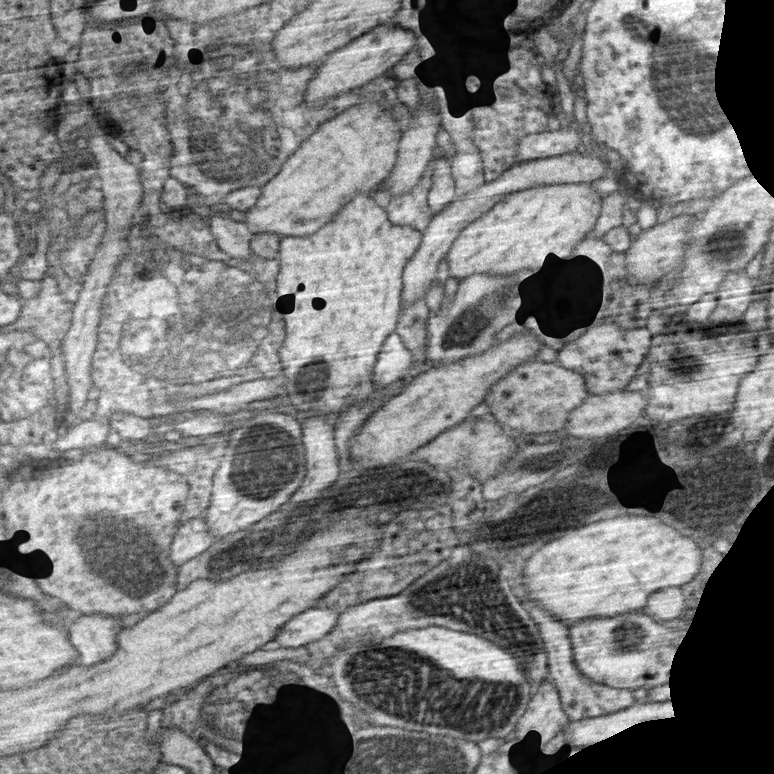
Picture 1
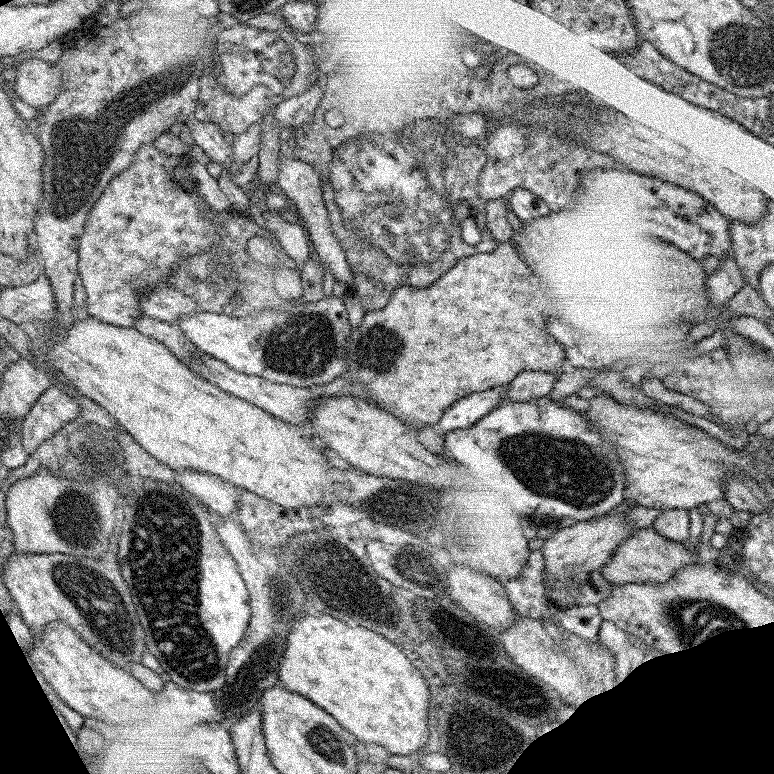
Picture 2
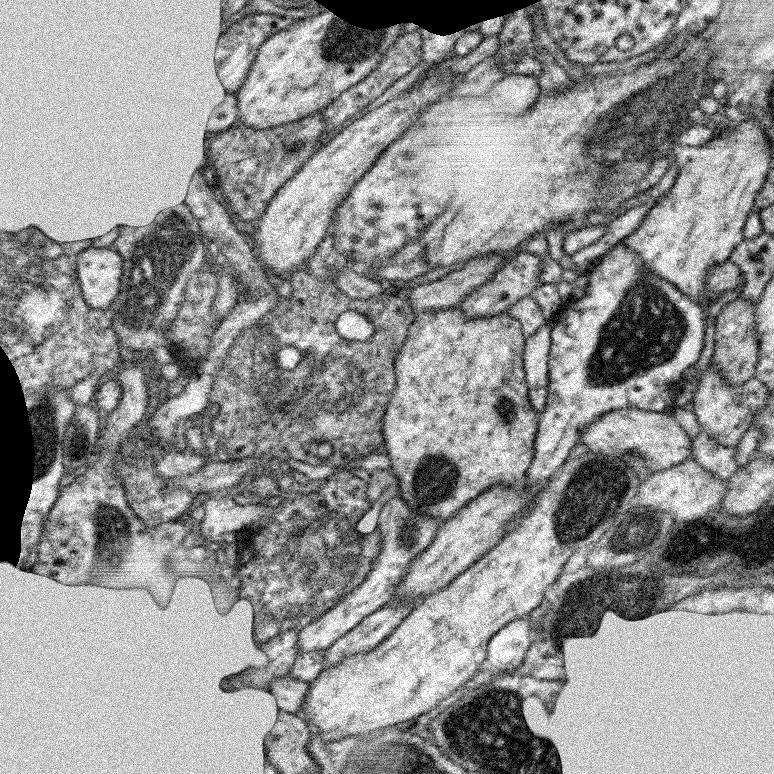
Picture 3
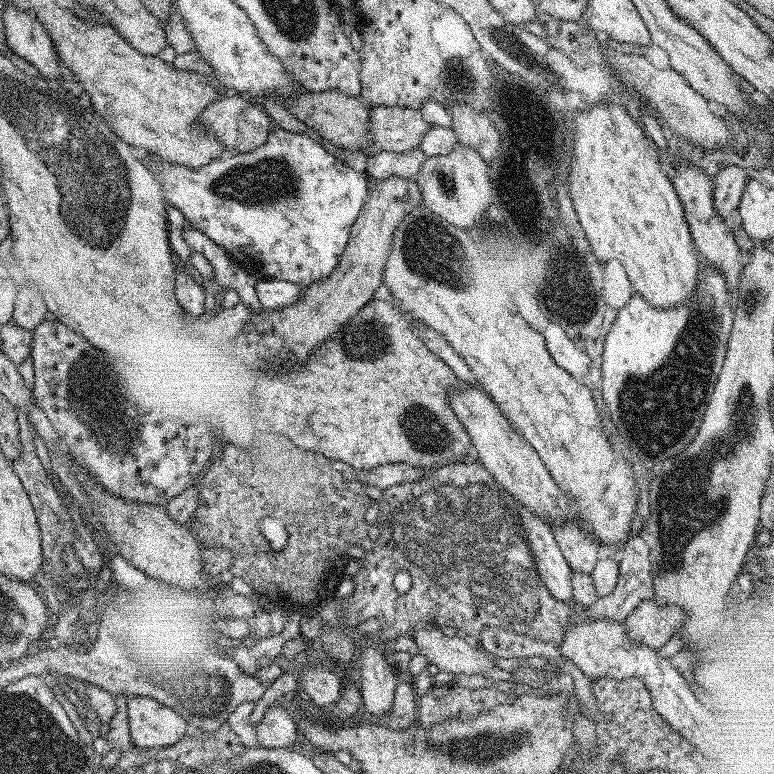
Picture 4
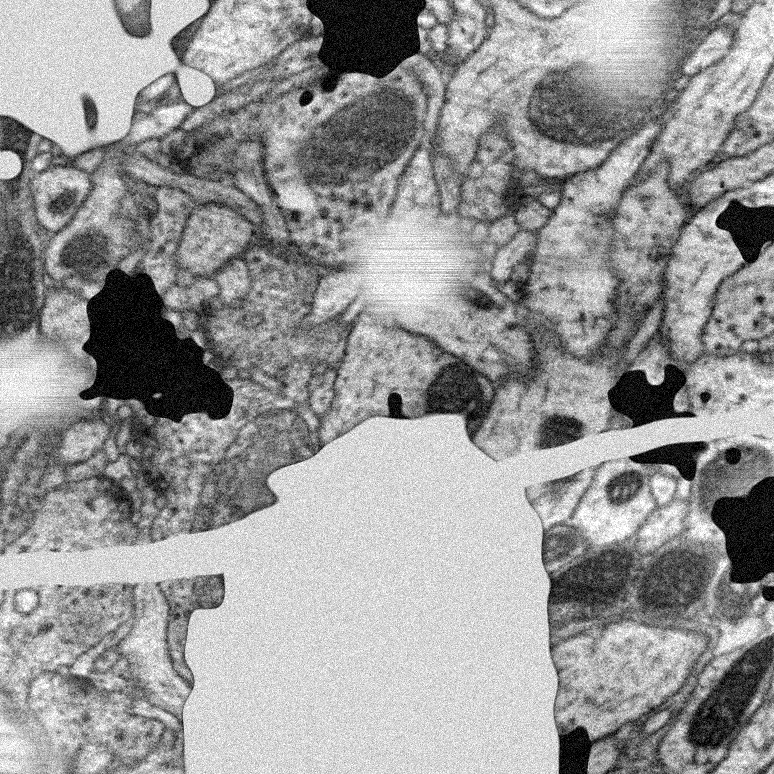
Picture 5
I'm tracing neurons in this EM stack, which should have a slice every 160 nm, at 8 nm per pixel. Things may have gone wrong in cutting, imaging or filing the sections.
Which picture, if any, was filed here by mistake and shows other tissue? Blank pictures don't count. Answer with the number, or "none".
none

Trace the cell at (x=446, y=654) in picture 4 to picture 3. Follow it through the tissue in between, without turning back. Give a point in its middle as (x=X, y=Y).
(x=222, y=514)

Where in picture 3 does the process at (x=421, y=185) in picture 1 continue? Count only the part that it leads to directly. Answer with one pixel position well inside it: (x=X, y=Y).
(x=515, y=281)

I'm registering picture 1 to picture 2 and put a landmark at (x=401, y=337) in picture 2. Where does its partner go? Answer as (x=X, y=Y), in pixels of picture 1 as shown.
(x=312, y=369)

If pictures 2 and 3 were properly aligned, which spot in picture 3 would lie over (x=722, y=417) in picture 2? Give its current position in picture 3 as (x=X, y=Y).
(x=655, y=192)

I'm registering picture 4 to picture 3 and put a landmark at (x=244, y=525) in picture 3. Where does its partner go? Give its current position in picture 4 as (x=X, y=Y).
(x=427, y=614)

